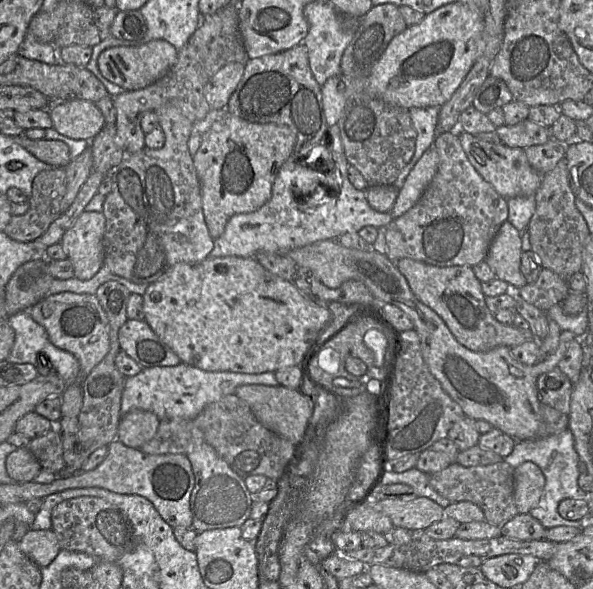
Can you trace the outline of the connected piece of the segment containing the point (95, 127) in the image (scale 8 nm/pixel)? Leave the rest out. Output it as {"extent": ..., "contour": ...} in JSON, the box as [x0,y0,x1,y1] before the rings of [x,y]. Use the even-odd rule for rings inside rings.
{"extent":[48,97,105,141],"contour":[[[69,97],[48,110],[53,128],[71,139],[91,141],[105,126],[102,112],[91,101]]]}

